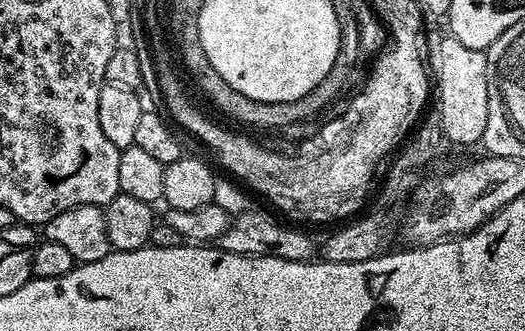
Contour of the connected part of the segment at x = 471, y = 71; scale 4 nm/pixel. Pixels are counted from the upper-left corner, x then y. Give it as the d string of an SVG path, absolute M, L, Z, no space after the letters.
M445 37L428 51L428 70L436 84L436 118L446 134L447 144L481 144L484 125L488 125L488 69L486 52L468 49L453 37Z

